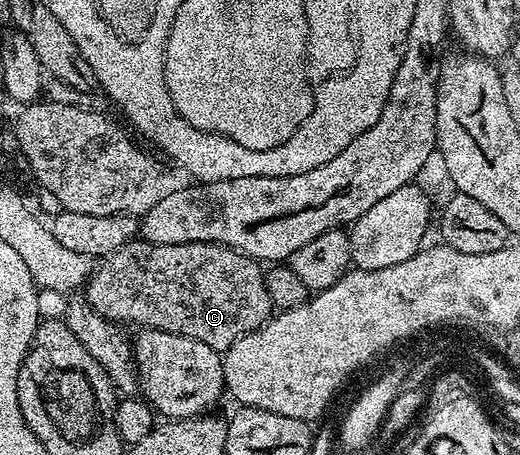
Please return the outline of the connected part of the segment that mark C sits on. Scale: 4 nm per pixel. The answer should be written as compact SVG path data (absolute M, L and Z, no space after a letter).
M136 238L100 264L103 265L92 271L85 285L85 303L92 311L124 325L139 324L140 329L165 330L197 338L197 342L205 342L205 346L220 354L245 334L256 332L273 315L264 265L224 244L150 244L148 240Z

